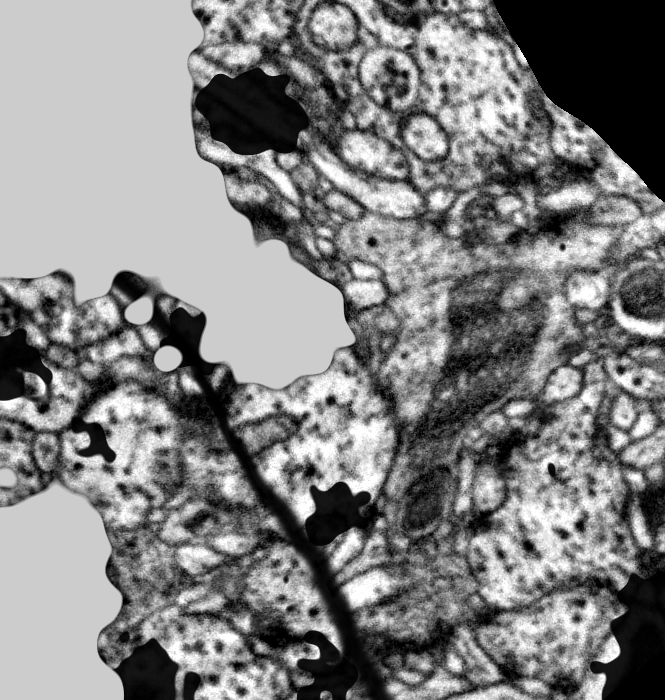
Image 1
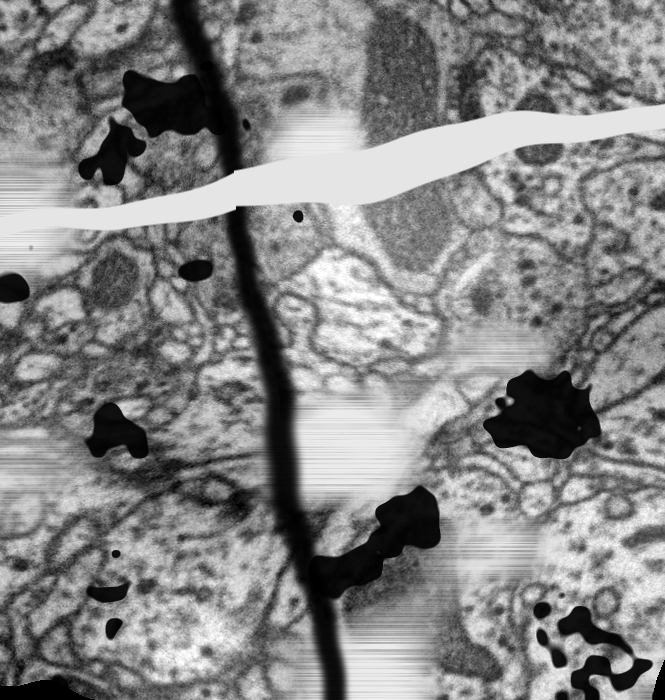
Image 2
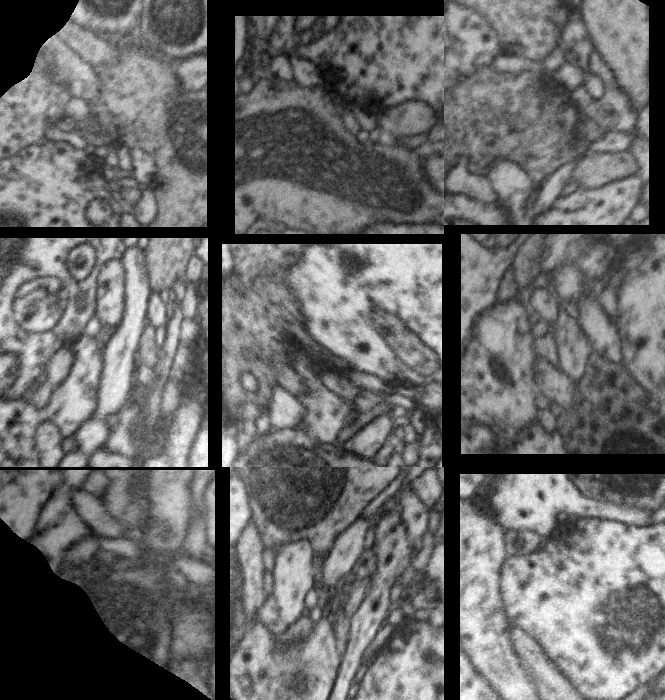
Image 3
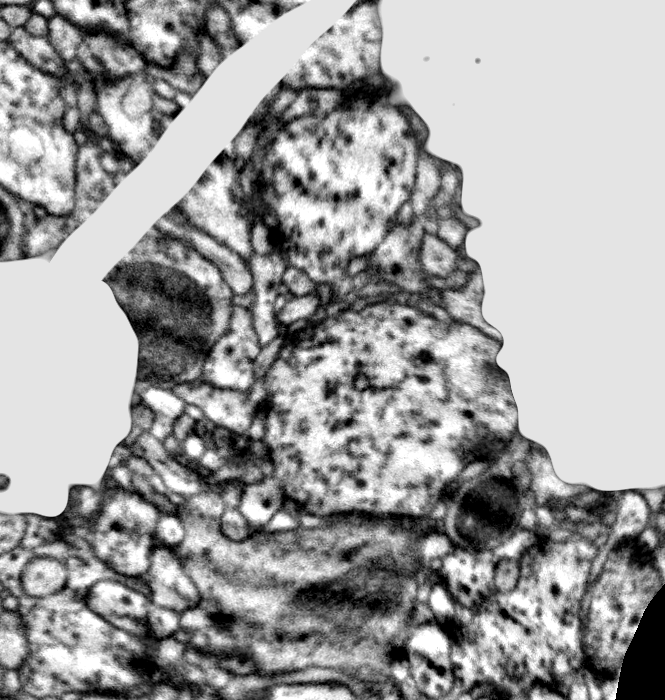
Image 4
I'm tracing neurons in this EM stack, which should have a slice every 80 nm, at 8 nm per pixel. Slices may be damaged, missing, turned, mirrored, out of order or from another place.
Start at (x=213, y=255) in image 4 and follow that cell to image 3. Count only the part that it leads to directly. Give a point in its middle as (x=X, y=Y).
(x=346, y=551)

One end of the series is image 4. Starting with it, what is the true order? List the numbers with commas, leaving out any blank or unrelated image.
4, 1, 3, 2

